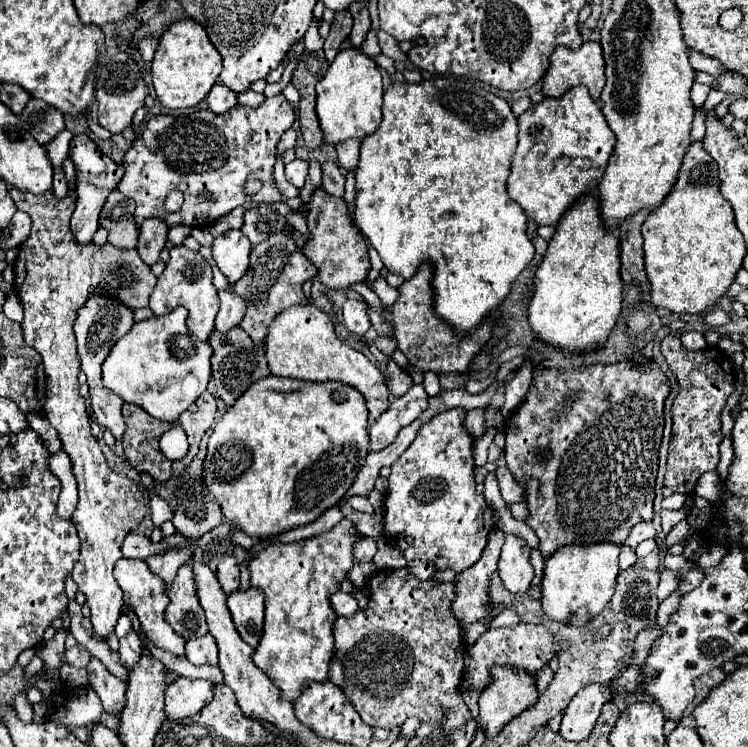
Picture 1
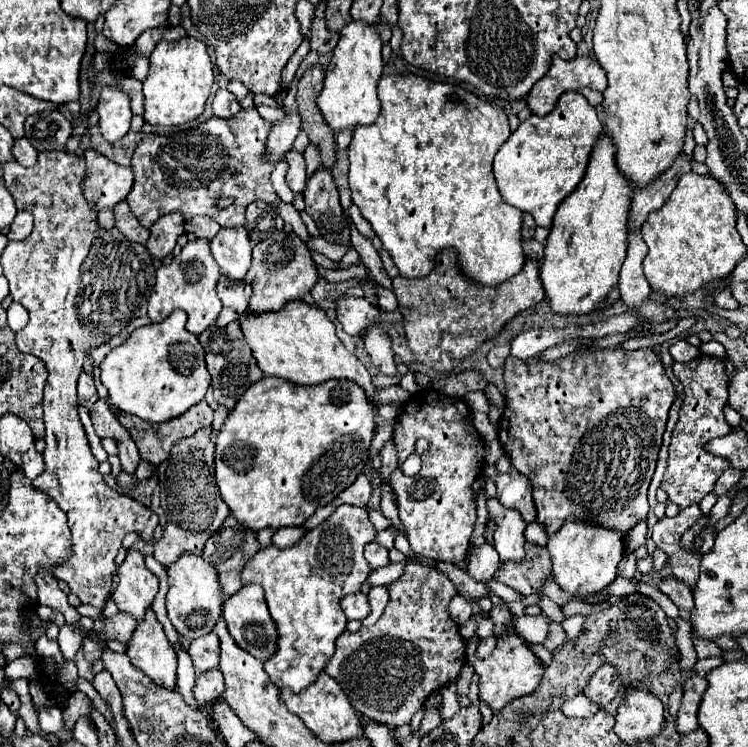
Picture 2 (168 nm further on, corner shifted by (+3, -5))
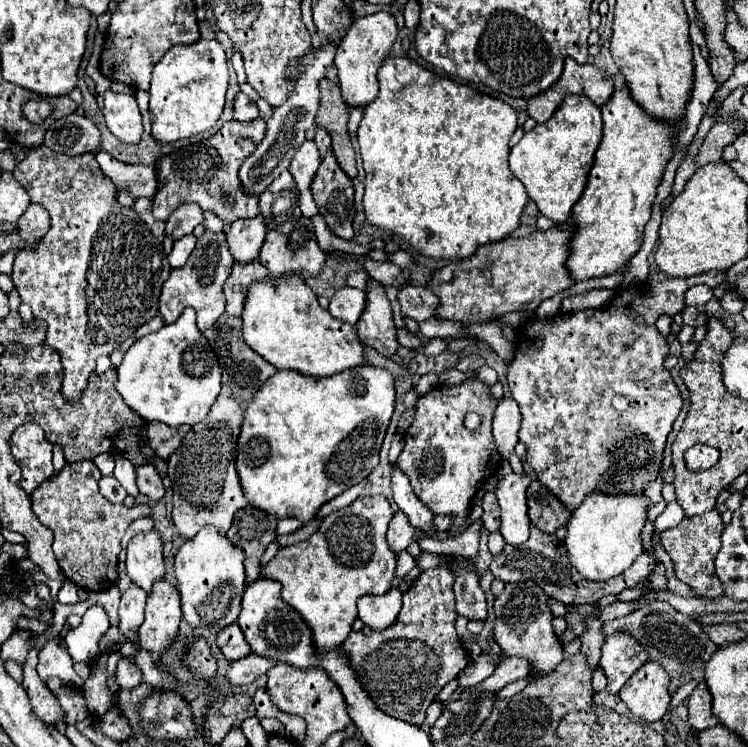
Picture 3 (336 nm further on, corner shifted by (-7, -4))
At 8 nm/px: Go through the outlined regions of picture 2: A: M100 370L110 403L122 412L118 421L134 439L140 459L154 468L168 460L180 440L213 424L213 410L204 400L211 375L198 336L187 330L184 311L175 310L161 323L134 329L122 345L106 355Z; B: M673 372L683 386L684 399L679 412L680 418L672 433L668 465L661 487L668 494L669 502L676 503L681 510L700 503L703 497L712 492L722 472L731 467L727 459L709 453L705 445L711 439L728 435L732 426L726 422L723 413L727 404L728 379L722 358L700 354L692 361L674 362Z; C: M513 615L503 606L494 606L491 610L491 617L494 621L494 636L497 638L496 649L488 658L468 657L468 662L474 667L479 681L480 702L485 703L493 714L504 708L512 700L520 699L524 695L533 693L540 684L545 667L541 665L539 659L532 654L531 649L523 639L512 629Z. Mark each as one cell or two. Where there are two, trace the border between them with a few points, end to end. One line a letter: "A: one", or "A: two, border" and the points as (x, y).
A: two, border (203, 400), (196, 402), (182, 414), (156, 423), (151, 423), (139, 416), (122, 412)
B: one
C: one

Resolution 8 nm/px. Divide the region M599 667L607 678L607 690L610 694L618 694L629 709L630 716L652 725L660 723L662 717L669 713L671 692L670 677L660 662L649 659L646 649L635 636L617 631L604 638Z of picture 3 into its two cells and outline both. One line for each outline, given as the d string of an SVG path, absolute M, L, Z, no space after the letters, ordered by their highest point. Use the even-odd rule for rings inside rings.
M617 631L604 638L599 667L607 678L607 690L618 694L632 674L649 660L646 649L635 636Z
M649 659L638 670L632 674L628 682L622 686L619 696L622 702L629 709L630 716L638 718L652 725L654 722L660 723L662 717L669 713L669 704L671 700L671 692L669 692L670 677L660 662Z

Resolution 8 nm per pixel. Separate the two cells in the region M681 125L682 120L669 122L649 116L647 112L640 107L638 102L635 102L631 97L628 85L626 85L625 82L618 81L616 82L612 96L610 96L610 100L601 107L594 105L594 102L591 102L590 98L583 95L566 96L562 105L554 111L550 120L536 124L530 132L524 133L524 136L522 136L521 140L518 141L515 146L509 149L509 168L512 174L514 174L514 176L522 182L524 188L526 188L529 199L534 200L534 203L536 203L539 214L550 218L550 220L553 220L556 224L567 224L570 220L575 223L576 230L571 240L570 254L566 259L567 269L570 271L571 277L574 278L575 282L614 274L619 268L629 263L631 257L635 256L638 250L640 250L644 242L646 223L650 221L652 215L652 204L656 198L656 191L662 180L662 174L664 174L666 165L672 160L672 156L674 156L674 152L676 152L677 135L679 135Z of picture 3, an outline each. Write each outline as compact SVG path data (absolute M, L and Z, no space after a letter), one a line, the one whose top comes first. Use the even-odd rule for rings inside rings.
M616 82L610 100L601 106L603 117L603 136L595 152L595 162L588 174L588 180L582 196L572 207L571 221L575 223L575 234L571 240L570 254L566 259L567 269L575 282L614 274L631 257L635 256L644 242L646 223L652 215L652 204L656 198L658 185L666 165L676 152L677 135L682 120L669 122L651 117L631 97L625 82Z
M568 95L564 98L562 105L560 105L559 108L554 111L554 114L552 114L550 120L536 124L536 126L534 126L530 132L524 133L524 136L522 136L521 140L518 141L515 146L509 149L509 168L512 174L514 174L514 176L516 176L516 178L522 182L524 188L526 188L529 199L534 200L534 203L536 203L539 214L546 216L546 218L550 218L550 220L553 220L556 224L567 224L570 221L572 207L576 205L576 202L578 202L578 199L584 192L584 187L586 186L588 180L588 174L595 162L595 152L596 149L598 149L602 136L603 117L601 114L601 107L594 105L594 102L591 102L590 98L587 98L586 96Z

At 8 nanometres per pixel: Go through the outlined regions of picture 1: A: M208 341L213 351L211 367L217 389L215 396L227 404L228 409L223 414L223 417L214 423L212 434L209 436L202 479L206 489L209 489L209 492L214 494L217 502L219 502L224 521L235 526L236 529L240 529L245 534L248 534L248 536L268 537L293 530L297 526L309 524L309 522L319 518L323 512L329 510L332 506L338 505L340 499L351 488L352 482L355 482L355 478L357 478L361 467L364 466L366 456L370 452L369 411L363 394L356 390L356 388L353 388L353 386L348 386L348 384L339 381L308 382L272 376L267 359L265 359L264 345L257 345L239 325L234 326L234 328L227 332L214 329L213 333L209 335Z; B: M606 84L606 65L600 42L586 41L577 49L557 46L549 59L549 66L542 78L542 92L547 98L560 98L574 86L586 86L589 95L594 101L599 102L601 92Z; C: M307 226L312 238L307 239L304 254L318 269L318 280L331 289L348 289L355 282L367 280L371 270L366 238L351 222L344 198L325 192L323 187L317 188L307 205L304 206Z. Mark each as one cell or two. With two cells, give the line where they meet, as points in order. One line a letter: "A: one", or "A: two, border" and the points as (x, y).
A: two, border (270, 375), (255, 381), (228, 407)
B: one
C: one

